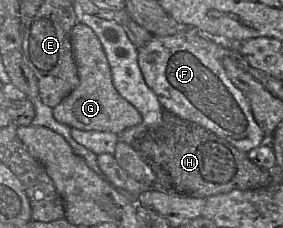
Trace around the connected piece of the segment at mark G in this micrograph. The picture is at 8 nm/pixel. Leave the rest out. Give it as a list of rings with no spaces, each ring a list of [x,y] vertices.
[[[79,22],[71,31],[71,43],[79,83],[60,104],[52,109],[54,119],[71,129],[111,132],[117,135],[125,129],[141,124],[140,113],[114,88],[108,59],[95,32],[89,26]]]

